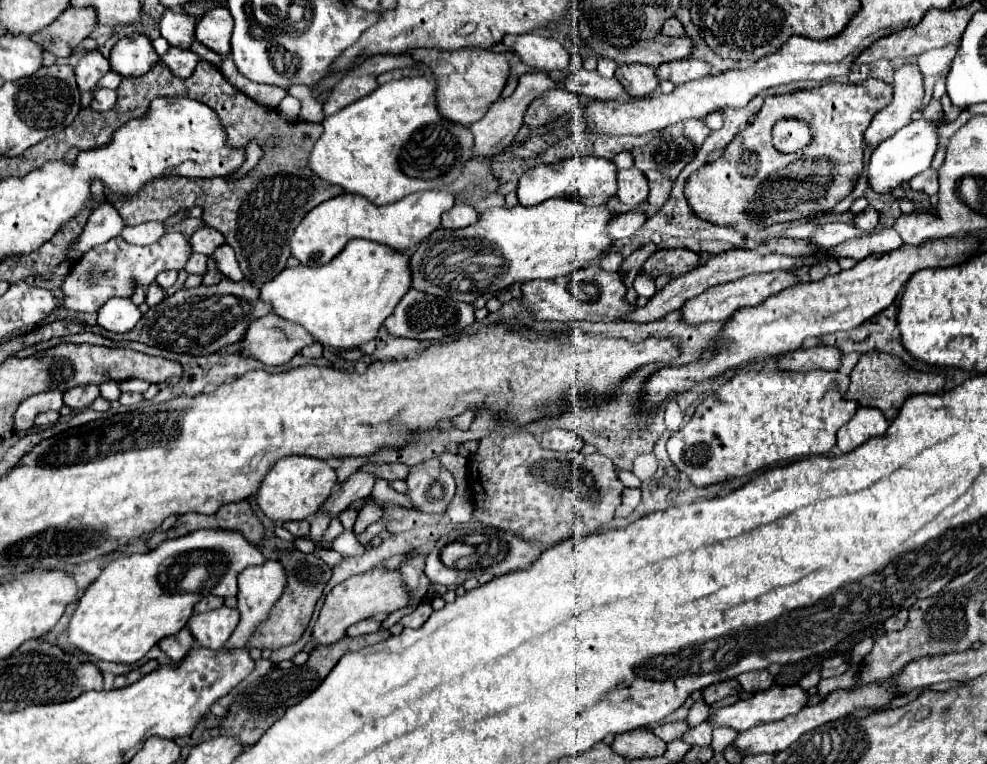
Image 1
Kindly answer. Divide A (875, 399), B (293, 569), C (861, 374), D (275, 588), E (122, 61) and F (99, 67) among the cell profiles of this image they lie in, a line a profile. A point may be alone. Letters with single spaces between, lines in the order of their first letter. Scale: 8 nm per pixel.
A C
B
D
E
F

